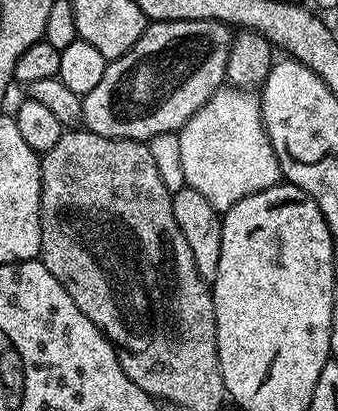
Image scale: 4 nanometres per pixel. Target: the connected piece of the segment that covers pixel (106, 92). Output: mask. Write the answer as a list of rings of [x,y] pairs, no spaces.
[[[218,21],[149,22],[142,37],[121,59],[111,60],[98,81],[98,89],[90,89],[82,98],[83,126],[89,131],[111,139],[139,139],[147,141],[162,133],[179,132],[190,117],[210,101],[215,91],[225,86],[228,58],[234,46],[233,28]]]

